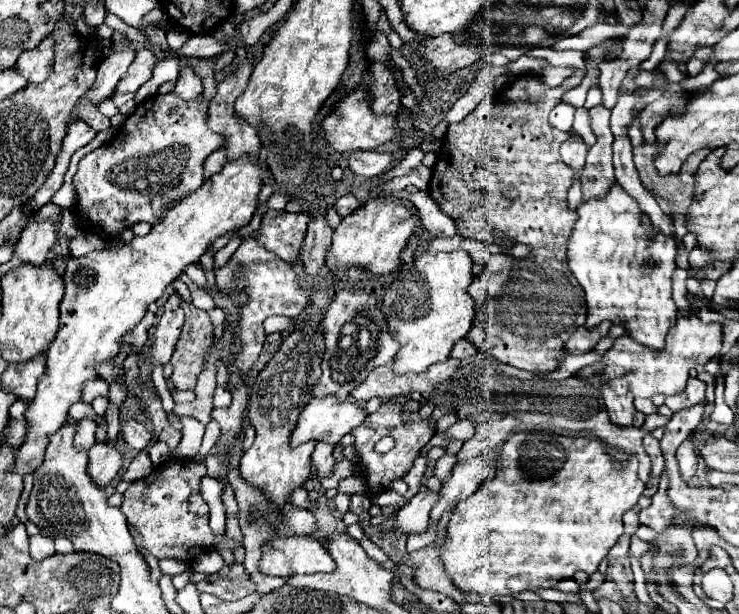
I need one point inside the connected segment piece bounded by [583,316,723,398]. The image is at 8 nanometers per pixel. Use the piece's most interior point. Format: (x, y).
(628, 366)

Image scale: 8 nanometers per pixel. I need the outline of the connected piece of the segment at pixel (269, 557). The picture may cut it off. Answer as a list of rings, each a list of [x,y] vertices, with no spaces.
[[[277,536],[263,544],[259,570],[267,576],[333,572],[335,562],[313,536]]]

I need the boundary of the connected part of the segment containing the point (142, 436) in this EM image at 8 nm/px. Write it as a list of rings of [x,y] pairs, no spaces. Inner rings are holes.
[[[137,420],[125,422],[123,428],[121,428],[121,436],[123,436],[123,440],[125,440],[131,448],[135,448],[135,450],[143,450],[143,448],[149,446],[151,440],[153,440],[153,434],[151,434],[141,422],[137,422]]]

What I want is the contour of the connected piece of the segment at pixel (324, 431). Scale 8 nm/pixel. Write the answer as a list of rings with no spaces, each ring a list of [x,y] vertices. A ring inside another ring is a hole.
[[[335,396],[313,398],[299,414],[289,444],[301,446],[307,440],[337,444],[345,434],[365,420],[365,412],[351,400],[339,402]]]

